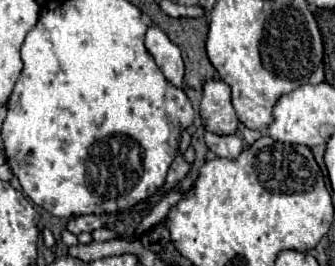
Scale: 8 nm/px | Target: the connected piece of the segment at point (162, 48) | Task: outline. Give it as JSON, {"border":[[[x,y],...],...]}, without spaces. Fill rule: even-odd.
{"border":[[[149,27],[145,35],[145,47],[149,55],[155,59],[157,67],[163,71],[165,79],[175,87],[183,85],[183,59],[177,45],[169,41],[169,37],[159,27]]]}

